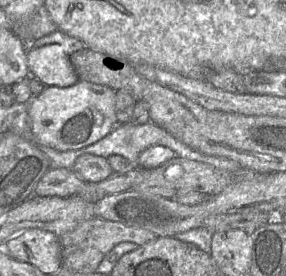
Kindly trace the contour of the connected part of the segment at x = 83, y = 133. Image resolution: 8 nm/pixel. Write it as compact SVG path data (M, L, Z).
M79 80L69 87L46 86L29 102L32 140L39 147L59 151L87 147L106 135L117 125L116 91L110 87Z

